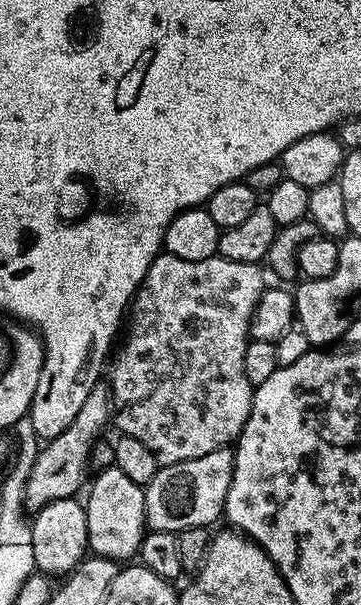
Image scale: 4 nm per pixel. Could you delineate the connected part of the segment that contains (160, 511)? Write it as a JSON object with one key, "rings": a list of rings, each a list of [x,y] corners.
{"rings":[[[224,447],[197,459],[185,459],[159,468],[157,475],[145,486],[147,529],[178,535],[193,527],[214,526],[214,521],[224,516],[223,504],[225,495],[229,495],[229,483],[233,483],[234,466],[234,448]]]}

